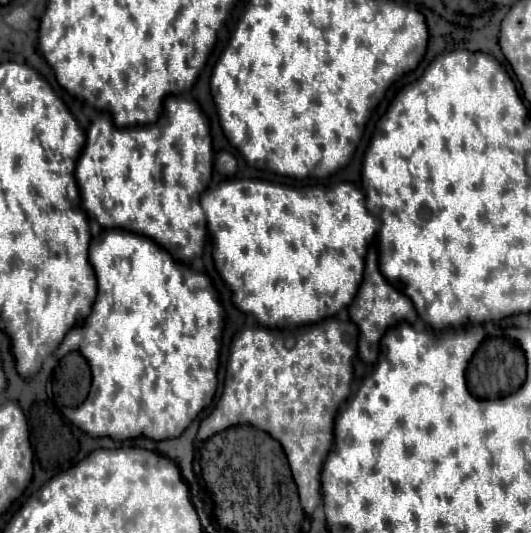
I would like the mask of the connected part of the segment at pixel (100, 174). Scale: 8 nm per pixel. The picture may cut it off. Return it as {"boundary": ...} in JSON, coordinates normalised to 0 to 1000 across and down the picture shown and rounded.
{"boundary":[[[341,178],[315,182],[315,189],[307,193],[307,212],[299,216],[299,223],[296,223],[292,235],[277,235],[277,238],[232,238],[232,242],[224,242],[224,238],[213,235],[213,227],[209,227],[205,216],[186,220],[171,235],[171,242],[164,246],[164,272],[160,272],[156,287],[153,287],[153,295],[145,302],[145,317],[141,317],[141,336],[145,336],[149,358],[153,358],[156,388],[160,388],[164,403],[179,407],[194,426],[202,426],[202,430],[224,426],[224,430],[239,430],[239,433],[250,433],[250,437],[277,441],[292,456],[299,456],[307,467],[330,471],[326,475],[330,486],[337,486],[337,490],[360,490],[363,482],[371,482],[371,478],[382,475],[382,456],[386,456],[386,445],[390,445],[390,411],[386,411],[382,388],[375,385],[375,370],[390,355],[394,336],[397,336],[397,321],[401,321],[401,287],[394,295],[394,280],[397,280],[397,250],[394,250],[394,227],[390,227],[386,212],[379,208],[379,201],[367,189],[348,186]]]}

